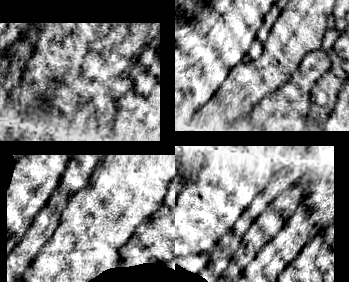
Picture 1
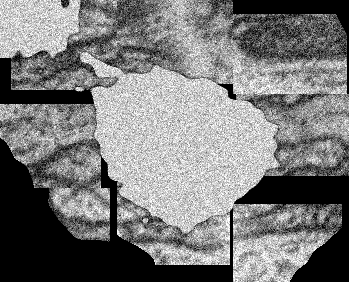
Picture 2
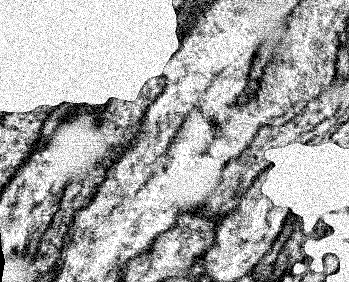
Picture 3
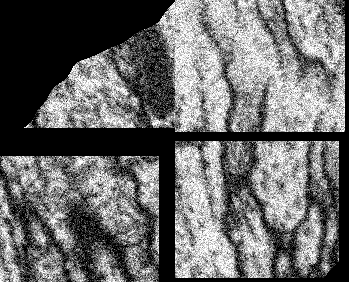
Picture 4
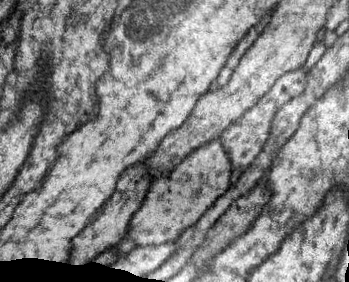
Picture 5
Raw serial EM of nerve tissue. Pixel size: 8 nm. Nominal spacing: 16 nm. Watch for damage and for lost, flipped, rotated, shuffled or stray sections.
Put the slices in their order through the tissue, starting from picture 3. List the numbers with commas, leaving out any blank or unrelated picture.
3, 4, 5, 1, 2

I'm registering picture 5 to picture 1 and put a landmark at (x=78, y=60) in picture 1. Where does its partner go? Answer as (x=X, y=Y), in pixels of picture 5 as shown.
(x=58, y=40)

